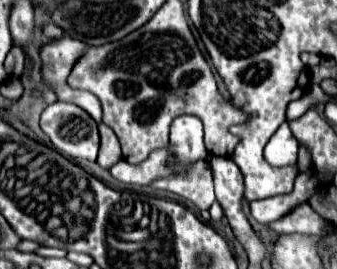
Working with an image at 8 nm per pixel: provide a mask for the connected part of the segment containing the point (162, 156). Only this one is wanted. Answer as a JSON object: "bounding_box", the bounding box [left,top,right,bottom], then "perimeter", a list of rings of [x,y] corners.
{"bounding_box":[110,116,208,186],"perimeter":[[[178,116],[172,122],[170,128],[170,142],[166,148],[162,150],[154,150],[142,164],[128,164],[126,160],[120,160],[118,164],[114,164],[110,168],[112,176],[120,182],[128,182],[128,184],[140,184],[140,186],[148,186],[150,182],[158,180],[158,176],[176,176],[176,174],[184,174],[188,172],[190,164],[194,164],[196,160],[204,160],[208,157],[204,142],[202,142],[202,122],[196,116]]]}

